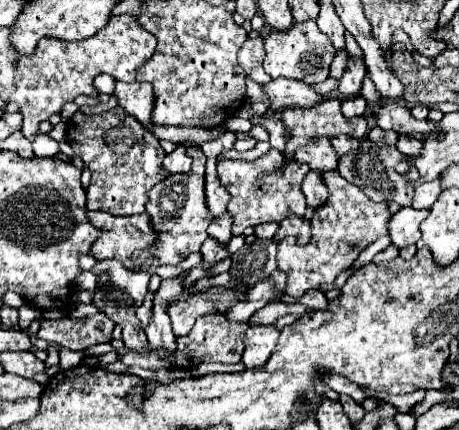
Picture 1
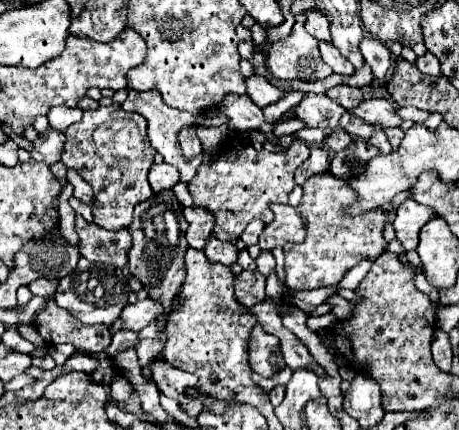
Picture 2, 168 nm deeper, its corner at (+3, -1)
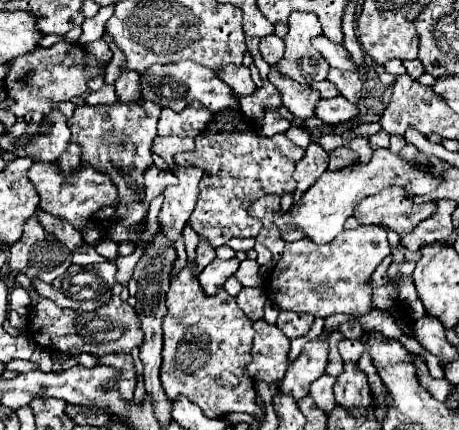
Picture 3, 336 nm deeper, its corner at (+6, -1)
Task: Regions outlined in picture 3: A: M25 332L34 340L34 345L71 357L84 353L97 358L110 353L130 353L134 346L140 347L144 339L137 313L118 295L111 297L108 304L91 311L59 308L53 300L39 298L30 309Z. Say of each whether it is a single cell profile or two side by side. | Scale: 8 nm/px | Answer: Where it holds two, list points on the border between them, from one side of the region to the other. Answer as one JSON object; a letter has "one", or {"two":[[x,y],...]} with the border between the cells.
{"A":"one"}

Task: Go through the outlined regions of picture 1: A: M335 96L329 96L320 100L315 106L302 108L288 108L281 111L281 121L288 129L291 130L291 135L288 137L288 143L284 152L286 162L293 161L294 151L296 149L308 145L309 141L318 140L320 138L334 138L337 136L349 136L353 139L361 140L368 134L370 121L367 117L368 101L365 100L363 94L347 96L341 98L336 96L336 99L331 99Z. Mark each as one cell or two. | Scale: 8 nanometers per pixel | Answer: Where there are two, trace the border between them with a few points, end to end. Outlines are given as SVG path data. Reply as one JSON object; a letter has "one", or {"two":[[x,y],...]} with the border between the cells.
{"A":{"two":[[341,98],[340,110],[347,117],[366,116]]}}

